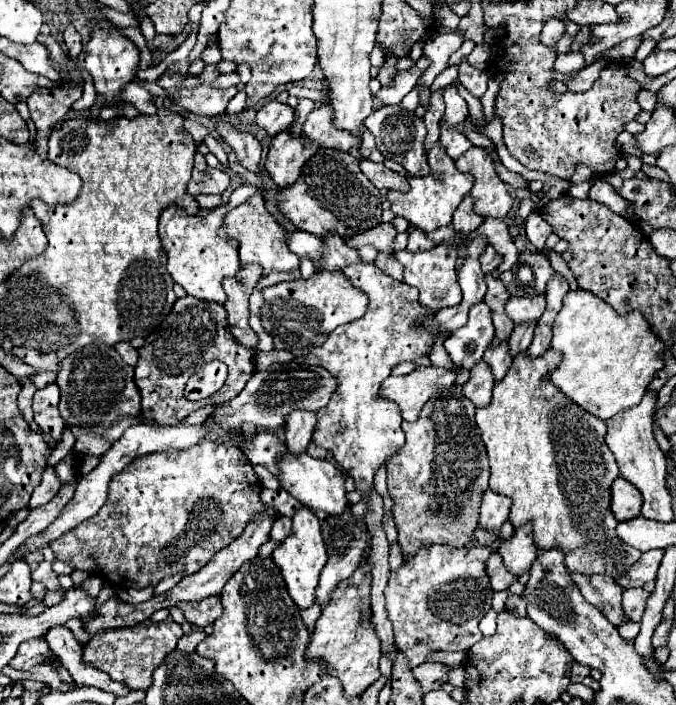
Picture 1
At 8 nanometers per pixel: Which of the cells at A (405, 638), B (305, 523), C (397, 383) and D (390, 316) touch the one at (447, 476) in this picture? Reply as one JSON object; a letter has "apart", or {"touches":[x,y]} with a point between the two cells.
{"A":{"touches":[440,544]},"B":"apart","C":{"touches":[427,402]},"D":{"touches":[401,446]}}

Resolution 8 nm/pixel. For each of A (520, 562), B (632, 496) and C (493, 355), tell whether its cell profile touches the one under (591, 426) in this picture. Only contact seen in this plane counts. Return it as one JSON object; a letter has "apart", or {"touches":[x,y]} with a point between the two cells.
{"A":{"touches":[532,533]},"B":{"touches":[610,499]},"C":{"touches":[506,371]}}

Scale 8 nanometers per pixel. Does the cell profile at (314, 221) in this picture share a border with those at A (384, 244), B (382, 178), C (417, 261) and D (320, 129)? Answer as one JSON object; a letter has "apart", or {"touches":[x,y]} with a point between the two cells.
{"A":{"touches":[362,231]},"B":{"touches":[366,177]},"C":"apart","D":{"touches":[334,148]}}

